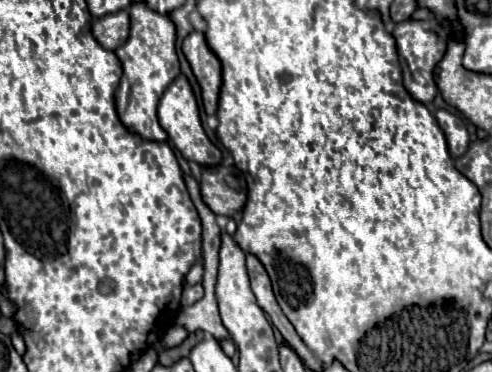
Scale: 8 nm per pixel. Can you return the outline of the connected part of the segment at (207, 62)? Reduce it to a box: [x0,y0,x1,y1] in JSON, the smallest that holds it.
[181,32,221,116]

